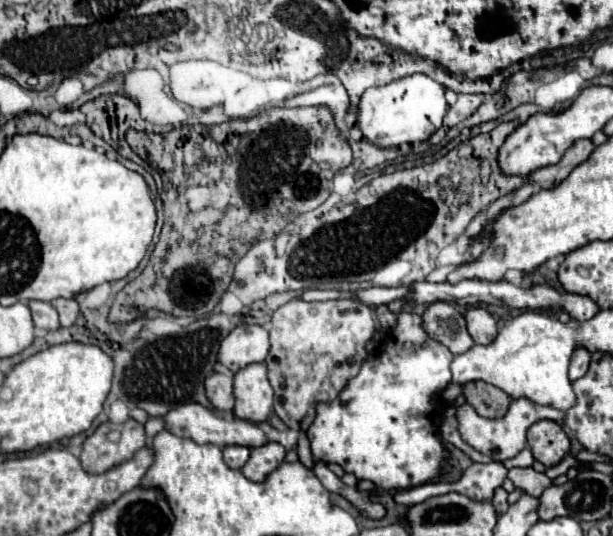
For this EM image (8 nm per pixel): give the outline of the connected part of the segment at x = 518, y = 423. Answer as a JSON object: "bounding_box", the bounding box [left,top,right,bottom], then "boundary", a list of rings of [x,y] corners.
{"bounding_box":[456,399,564,461],"boundary":[[[514,399],[508,407],[508,413],[500,419],[480,417],[480,415],[476,415],[476,411],[470,405],[458,407],[456,419],[458,419],[458,431],[470,447],[474,447],[476,451],[480,451],[484,455],[490,455],[494,461],[506,461],[510,457],[516,457],[524,449],[524,437],[526,437],[526,431],[530,425],[534,425],[536,421],[542,421],[542,419],[550,419],[550,421],[556,421],[558,425],[562,425],[564,413],[554,407],[548,407],[548,405],[532,403],[528,399]]]}

